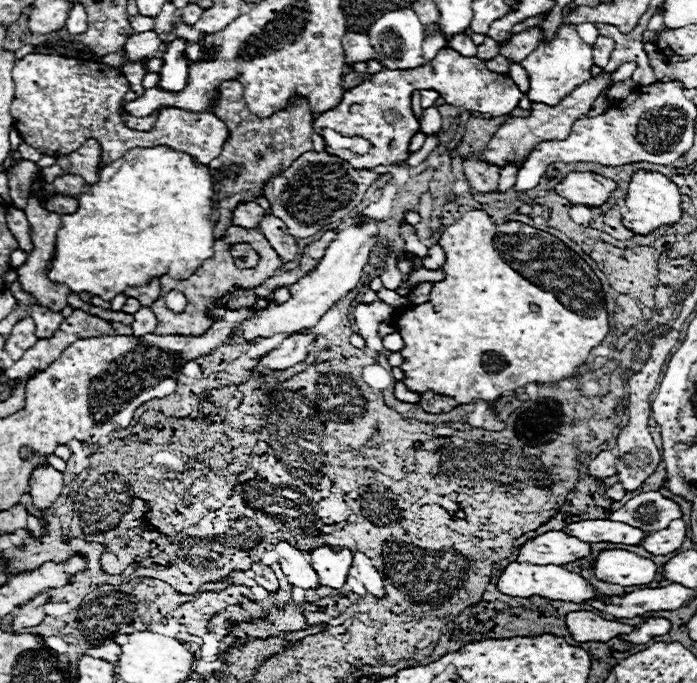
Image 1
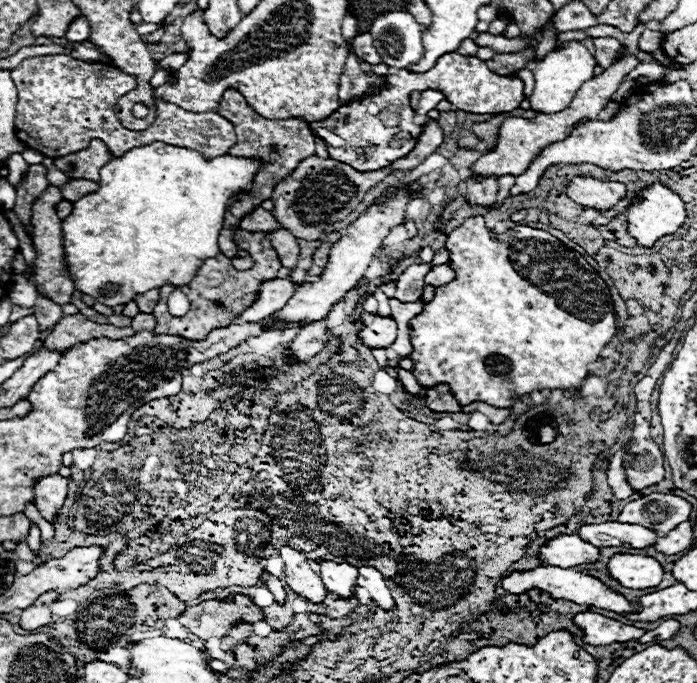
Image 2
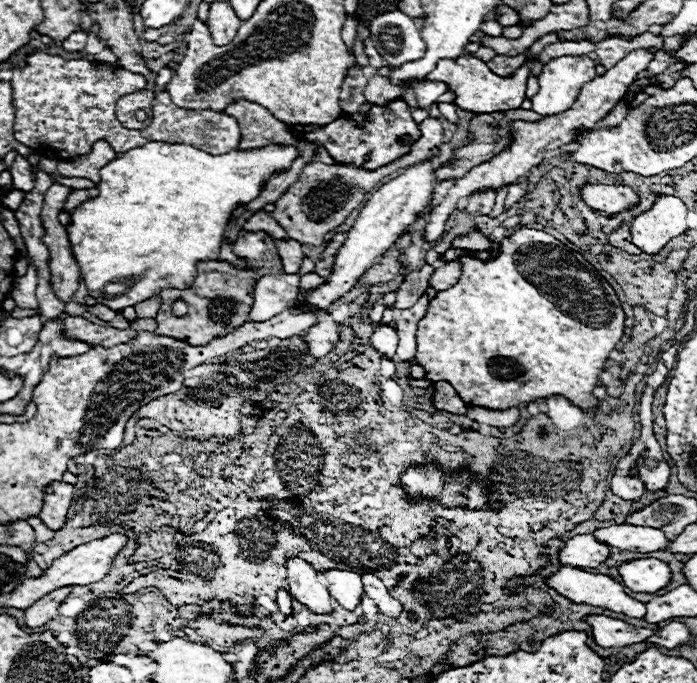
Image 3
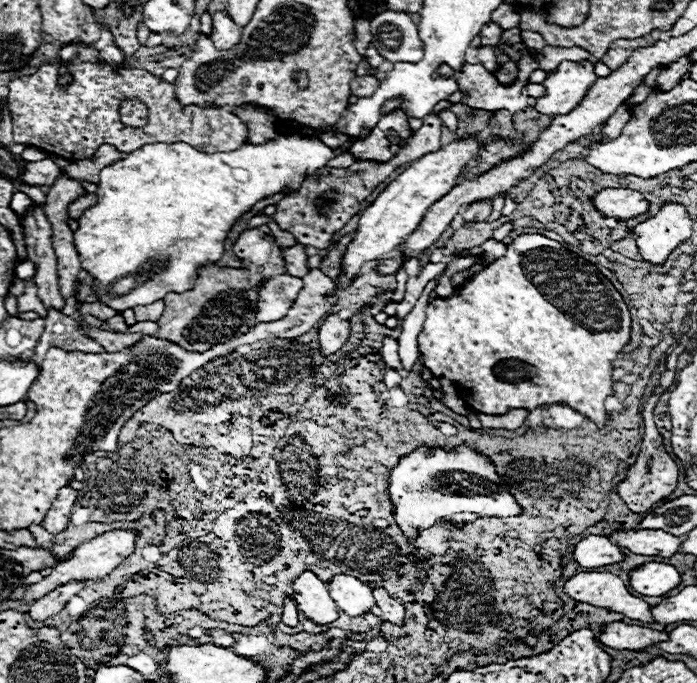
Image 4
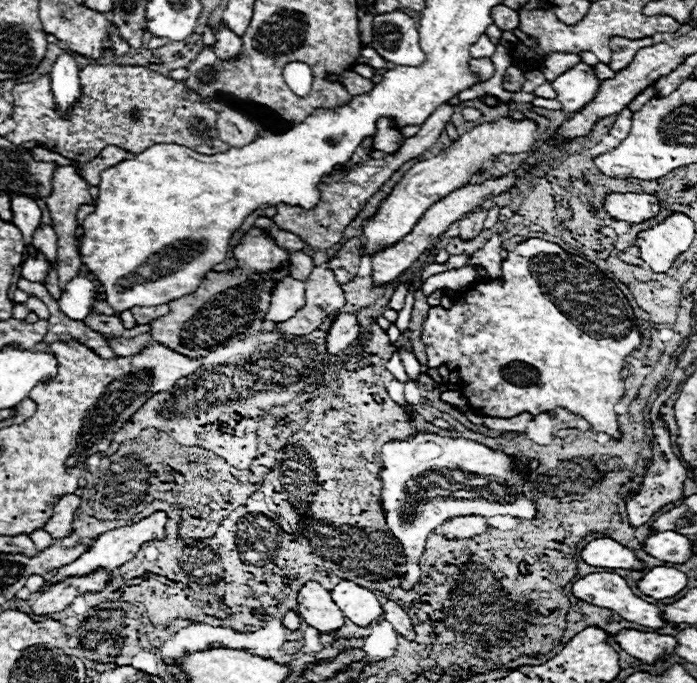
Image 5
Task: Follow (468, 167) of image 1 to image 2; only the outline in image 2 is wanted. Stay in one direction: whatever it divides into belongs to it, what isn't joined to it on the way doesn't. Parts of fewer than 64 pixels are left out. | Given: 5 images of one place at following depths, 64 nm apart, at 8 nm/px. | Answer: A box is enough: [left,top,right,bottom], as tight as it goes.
[466,178,498,208]

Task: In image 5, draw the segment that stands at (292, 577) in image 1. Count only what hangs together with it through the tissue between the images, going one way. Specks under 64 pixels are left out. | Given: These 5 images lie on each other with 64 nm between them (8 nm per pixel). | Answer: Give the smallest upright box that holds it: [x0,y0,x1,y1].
[298,582,344,632]

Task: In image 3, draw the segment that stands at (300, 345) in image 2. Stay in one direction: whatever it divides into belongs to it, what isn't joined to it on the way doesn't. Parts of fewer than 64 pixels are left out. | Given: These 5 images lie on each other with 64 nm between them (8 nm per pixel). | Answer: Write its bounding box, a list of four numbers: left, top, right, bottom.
[306,314,340,358]

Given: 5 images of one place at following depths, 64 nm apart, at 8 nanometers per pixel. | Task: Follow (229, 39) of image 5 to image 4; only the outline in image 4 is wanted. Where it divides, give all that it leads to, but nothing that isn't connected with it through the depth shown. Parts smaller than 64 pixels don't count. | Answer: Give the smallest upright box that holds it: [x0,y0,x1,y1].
[212,12,240,50]

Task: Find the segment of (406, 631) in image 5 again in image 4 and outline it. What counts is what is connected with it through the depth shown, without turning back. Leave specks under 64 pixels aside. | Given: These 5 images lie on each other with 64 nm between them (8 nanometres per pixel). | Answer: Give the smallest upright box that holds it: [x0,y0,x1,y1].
[372,584,404,628]

